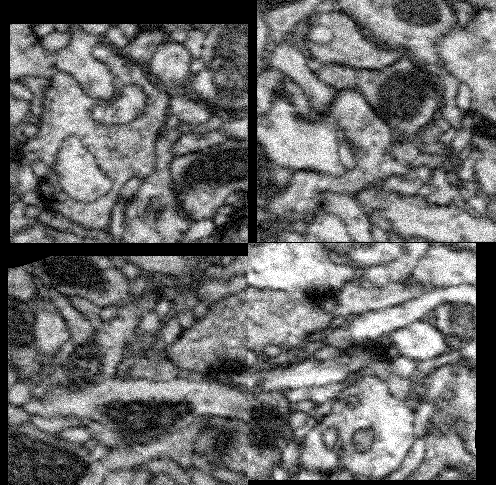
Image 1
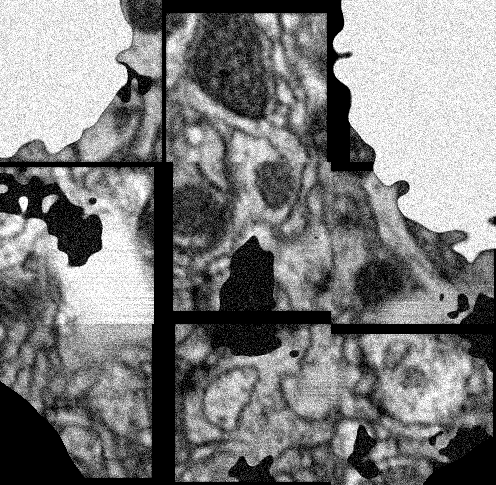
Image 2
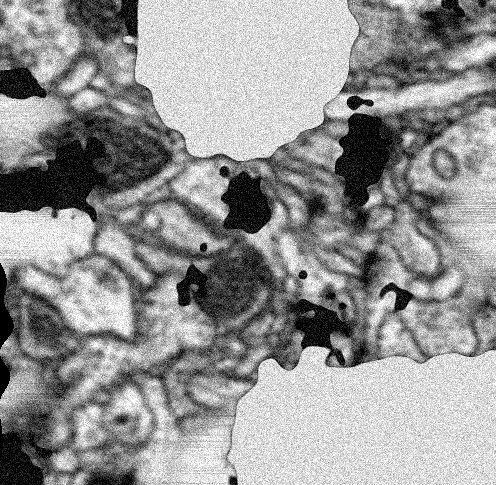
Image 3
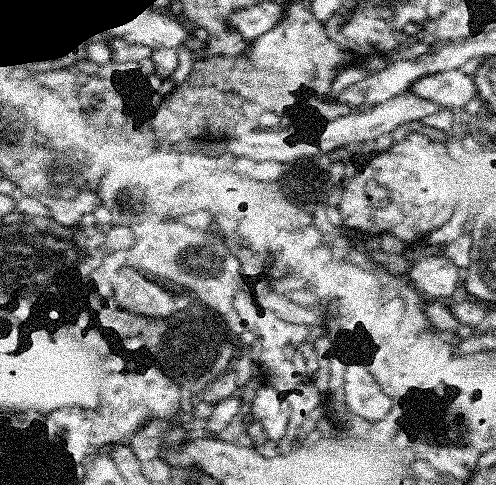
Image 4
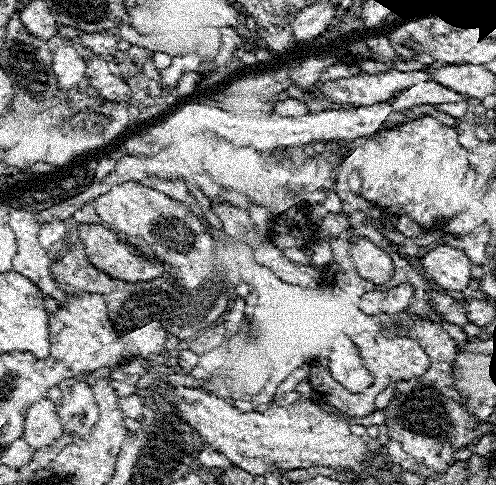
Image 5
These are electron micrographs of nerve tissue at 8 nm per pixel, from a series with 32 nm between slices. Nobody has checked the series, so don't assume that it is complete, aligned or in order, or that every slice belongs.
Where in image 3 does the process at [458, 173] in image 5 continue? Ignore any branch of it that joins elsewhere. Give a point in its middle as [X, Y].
[491, 155]

